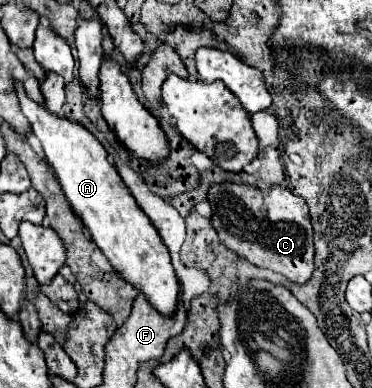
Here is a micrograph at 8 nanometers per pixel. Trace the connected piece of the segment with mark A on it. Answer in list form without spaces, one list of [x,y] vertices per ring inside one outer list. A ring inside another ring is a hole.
[[[20,85],[16,87],[16,93],[22,113],[32,123],[32,133],[44,147],[48,165],[60,181],[68,203],[90,229],[98,249],[106,255],[106,259],[122,275],[124,281],[144,293],[152,307],[156,307],[162,315],[172,315],[172,311],[176,311],[178,307],[180,285],[170,261],[170,253],[164,243],[160,243],[158,231],[152,227],[144,211],[140,211],[136,199],[128,195],[128,189],[124,187],[124,181],[120,179],[116,167],[108,163],[106,149],[80,123],[60,119],[46,107],[34,103]]]

